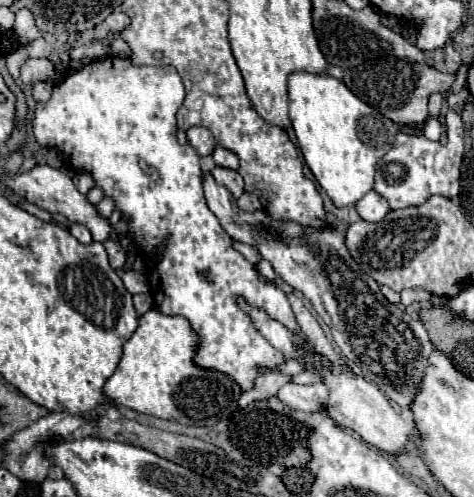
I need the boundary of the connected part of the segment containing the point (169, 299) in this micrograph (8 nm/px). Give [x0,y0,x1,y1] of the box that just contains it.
[33,57,305,391]

